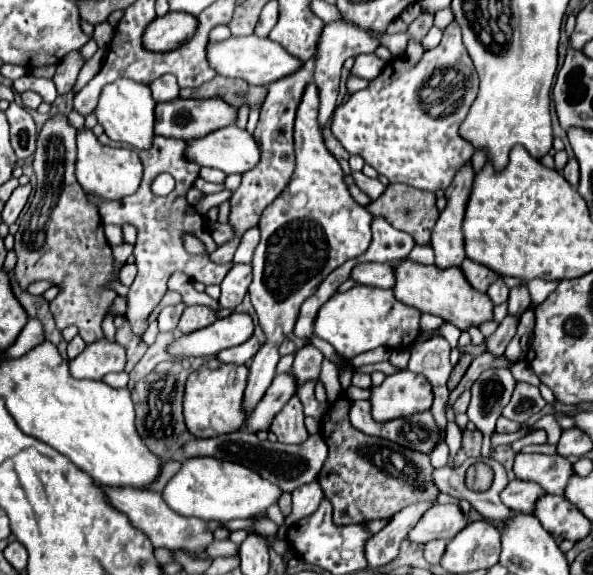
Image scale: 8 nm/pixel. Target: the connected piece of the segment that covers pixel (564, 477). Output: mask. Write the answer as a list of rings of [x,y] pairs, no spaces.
[[[515,454],[513,472],[519,480],[537,482],[547,494],[563,494],[563,488],[573,474],[571,462],[561,456],[545,454]]]

